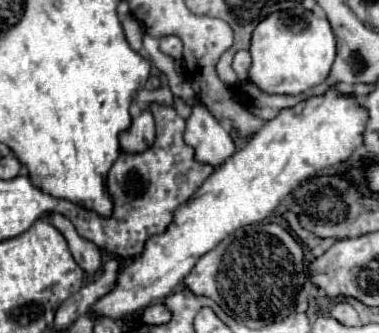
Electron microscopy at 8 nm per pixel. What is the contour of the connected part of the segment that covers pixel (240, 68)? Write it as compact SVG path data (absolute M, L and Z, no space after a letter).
M239 50L235 54L235 60L233 60L233 70L235 70L235 74L237 74L241 84L247 82L249 68L251 68L251 56L249 56L249 52L247 50Z

